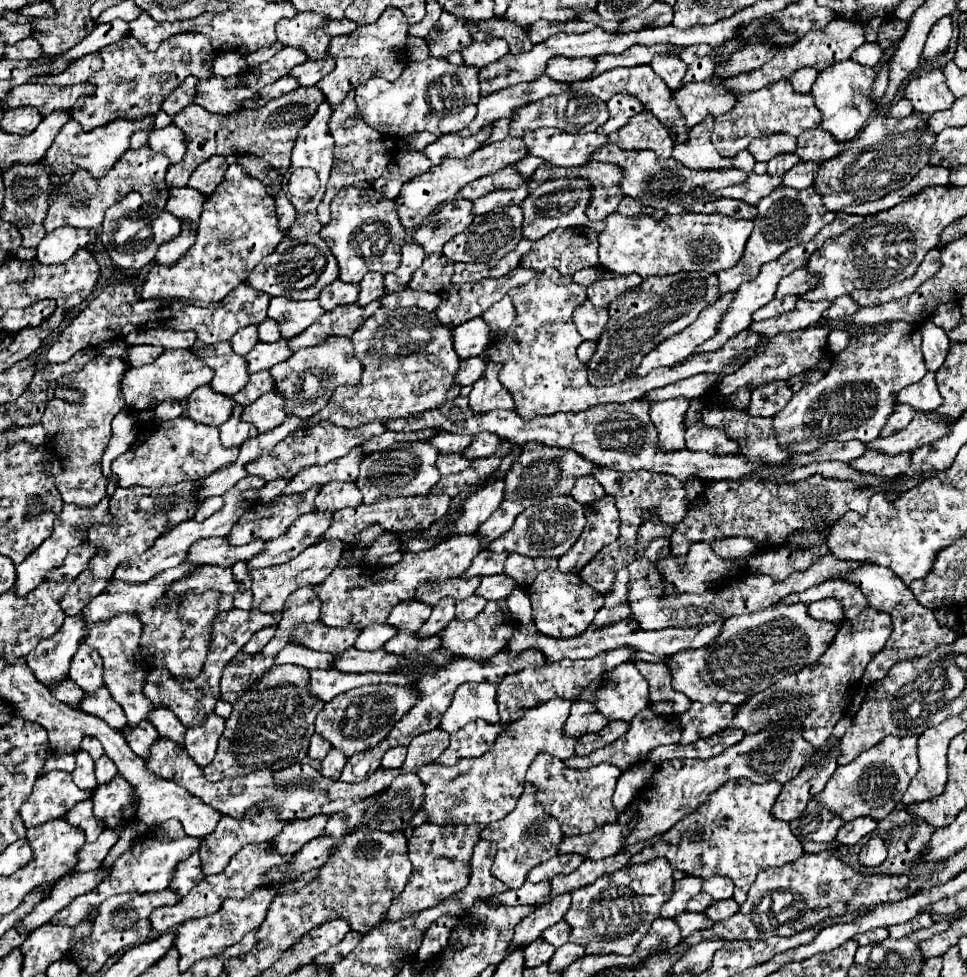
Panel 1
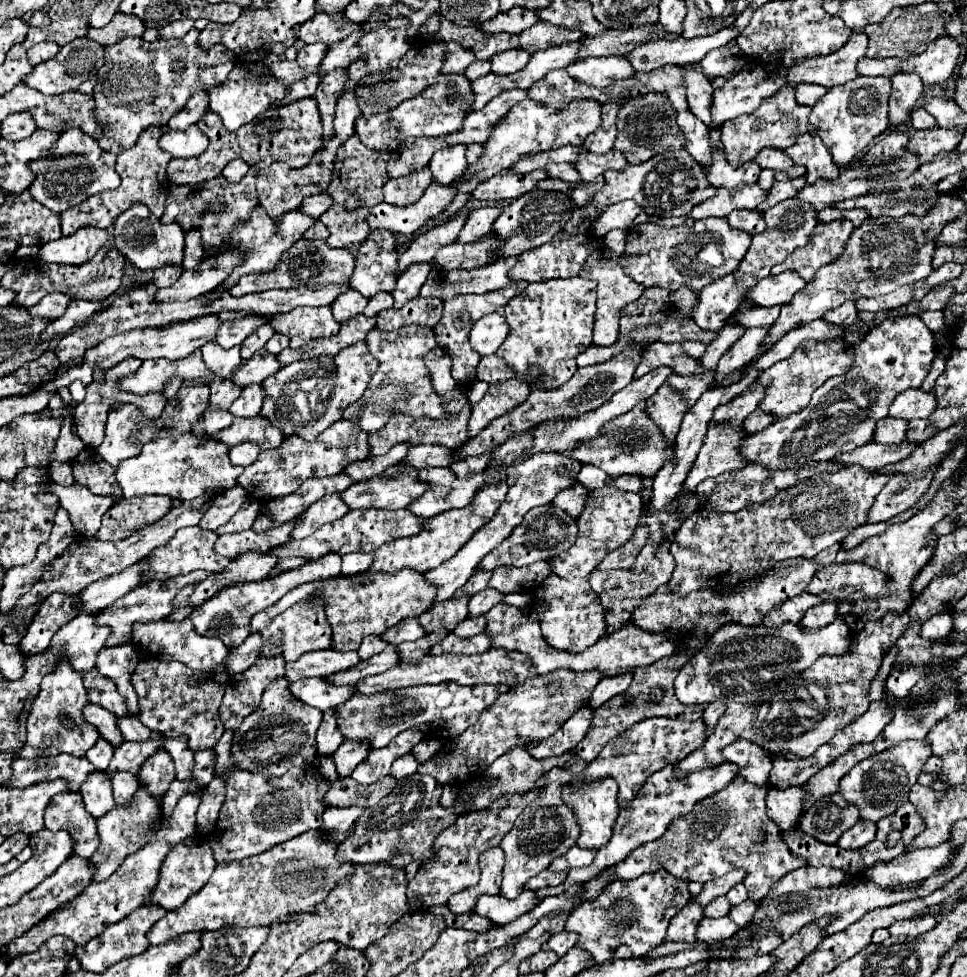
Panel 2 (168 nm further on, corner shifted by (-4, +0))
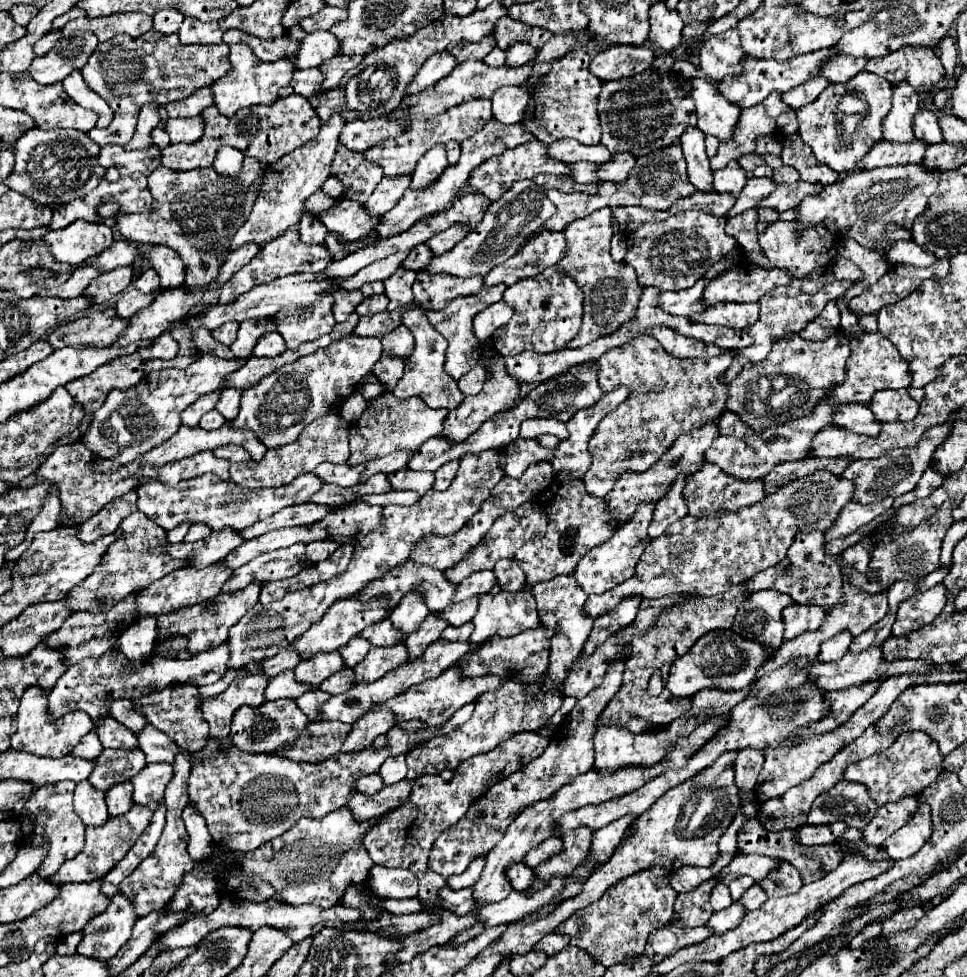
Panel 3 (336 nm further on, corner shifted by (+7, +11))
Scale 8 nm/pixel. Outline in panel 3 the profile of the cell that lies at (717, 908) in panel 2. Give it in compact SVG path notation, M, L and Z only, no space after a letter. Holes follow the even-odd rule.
M716 885L712 889L712 895L710 895L710 905L714 911L722 911L726 909L728 905L732 905L732 897L730 897L730 891L726 885Z

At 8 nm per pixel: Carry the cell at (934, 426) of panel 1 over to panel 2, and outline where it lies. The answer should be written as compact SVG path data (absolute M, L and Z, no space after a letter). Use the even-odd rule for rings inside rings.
M869 442L861 448L855 448L853 452L845 454L845 456L835 456L833 462L841 464L841 466L849 466L849 464L857 464L861 468L867 468L867 472L875 472L879 468L883 468L885 464L895 464L901 462L903 458L911 456L911 452L917 448L917 444L877 444L877 442Z

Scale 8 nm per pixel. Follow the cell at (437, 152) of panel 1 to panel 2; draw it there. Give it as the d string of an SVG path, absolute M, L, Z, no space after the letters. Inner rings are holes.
M457 144L453 148L443 148L441 152L435 152L429 162L429 168L433 174L433 182L441 186L449 186L467 168L465 146Z

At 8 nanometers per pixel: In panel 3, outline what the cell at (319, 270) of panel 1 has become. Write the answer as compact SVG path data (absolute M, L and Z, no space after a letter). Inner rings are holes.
M288 229L286 233L282 233L282 237L276 237L274 241L266 243L256 253L254 261L250 261L250 265L244 265L238 273L234 273L234 277L230 281L226 281L222 285L220 301L234 301L236 297L250 291L252 287L262 285L262 283L270 283L270 281L286 277L290 273L318 273L318 271L324 271L324 267L330 261L332 261L332 257L330 257L330 253L324 245L306 245L306 243L300 241L296 229Z

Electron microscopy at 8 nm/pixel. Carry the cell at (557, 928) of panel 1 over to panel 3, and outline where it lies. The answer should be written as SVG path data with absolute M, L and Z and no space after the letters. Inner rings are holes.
M548 933L548 935L544 935L544 937L534 945L534 949L536 949L536 951L544 951L546 955L556 955L556 953L558 953L560 949L564 949L568 943L570 943L570 937L568 937L568 935Z

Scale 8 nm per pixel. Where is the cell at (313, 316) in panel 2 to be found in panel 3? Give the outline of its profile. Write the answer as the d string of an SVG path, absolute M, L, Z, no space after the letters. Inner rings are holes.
M322 293L310 307L286 307L280 309L280 313L274 315L276 331L284 337L288 349L296 349L302 341L318 339L320 335L330 333L334 327L334 315L332 315L332 295Z

